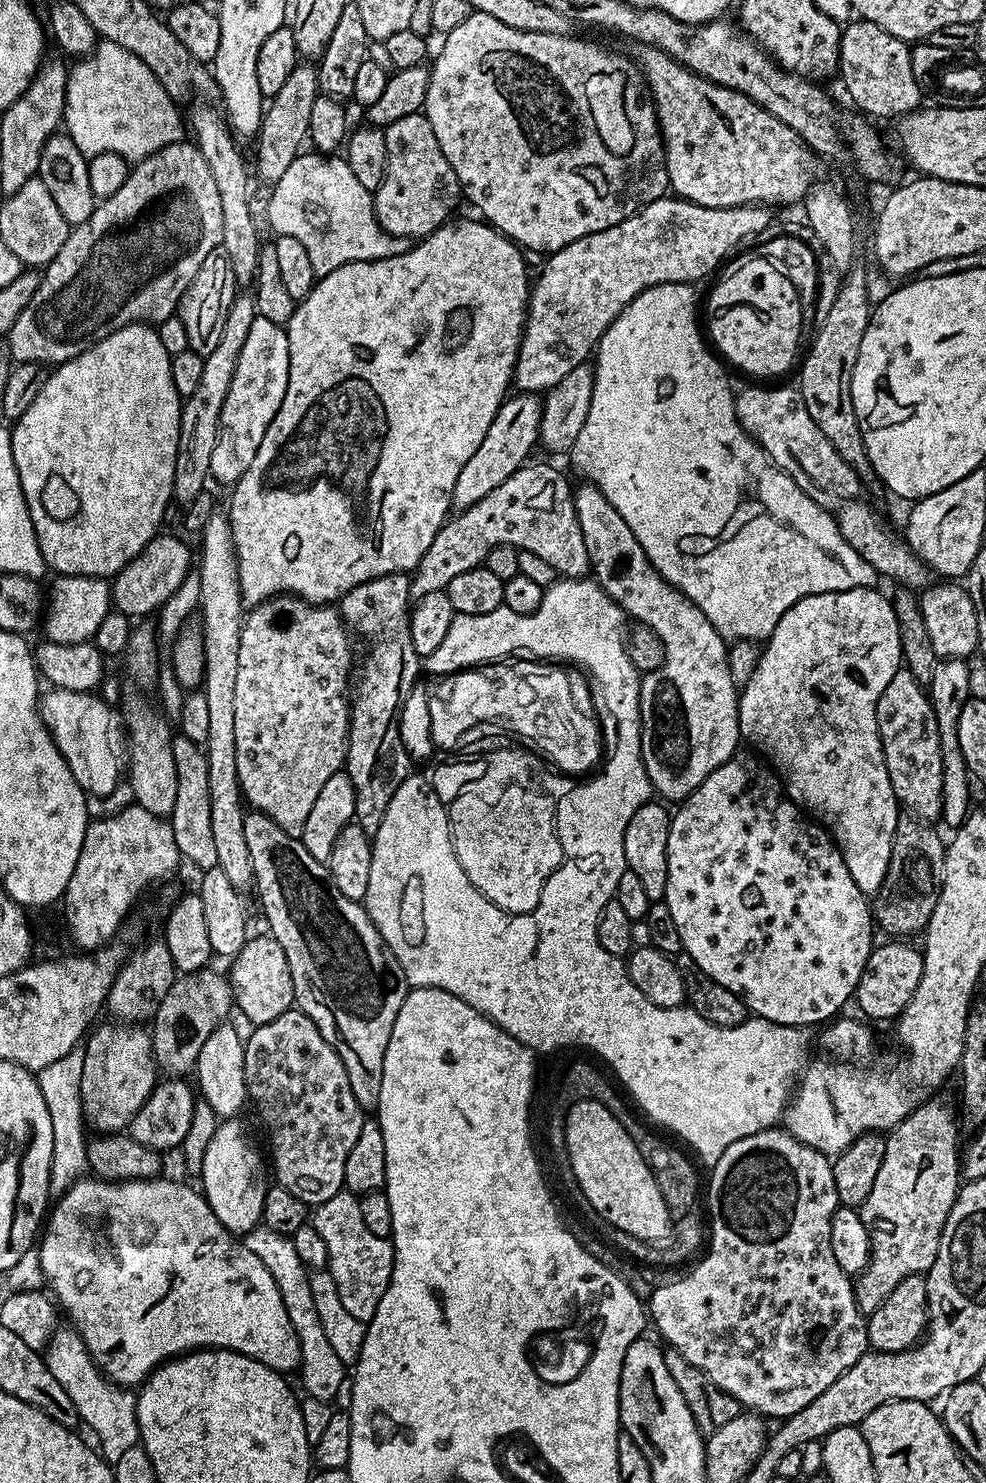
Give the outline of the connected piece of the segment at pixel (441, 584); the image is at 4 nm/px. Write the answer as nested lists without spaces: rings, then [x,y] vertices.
[[[525,463],[523,468],[510,474],[502,486],[494,486],[494,490],[474,506],[459,509],[445,520],[434,542],[430,542],[430,550],[422,554],[419,566],[411,573],[413,601],[422,598],[422,594],[447,589],[450,578],[458,578],[458,574],[466,574],[466,570],[481,567],[486,554],[502,544],[538,554],[538,558],[550,562],[561,577],[589,575],[592,557],[582,538],[582,526],[578,526],[573,485],[568,485],[567,478],[558,469],[532,463]]]

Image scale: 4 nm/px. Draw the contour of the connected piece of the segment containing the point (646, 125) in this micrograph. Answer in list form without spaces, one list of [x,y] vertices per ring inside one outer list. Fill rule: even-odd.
[[[474,10],[470,18],[462,22],[462,26],[450,30],[443,37],[444,45],[441,46],[436,61],[435,56],[431,61],[428,74],[430,86],[426,90],[426,102],[422,111],[428,117],[430,126],[434,126],[438,146],[442,146],[446,162],[450,162],[450,166],[454,166],[454,174],[458,174],[463,199],[469,200],[487,223],[509,240],[516,241],[521,249],[529,253],[551,254],[562,250],[562,246],[570,246],[570,242],[578,242],[578,238],[586,238],[586,234],[618,226],[618,222],[630,218],[642,205],[661,199],[662,192],[659,192],[659,188],[668,184],[668,169],[662,166],[664,142],[660,135],[660,126],[656,122],[656,109],[651,99],[645,98],[639,67],[633,61],[631,64],[620,52],[611,52],[592,40],[583,40],[580,36],[572,35],[516,30],[514,26],[506,26],[506,22],[498,22],[498,18],[490,18],[490,14]]]

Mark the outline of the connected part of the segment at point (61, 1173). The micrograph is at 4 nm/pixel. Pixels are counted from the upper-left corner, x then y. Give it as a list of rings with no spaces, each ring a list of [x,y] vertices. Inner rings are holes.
[[[73,1050],[70,1054],[66,1054],[66,1058],[58,1058],[58,1062],[50,1062],[50,1066],[35,1073],[38,1086],[42,1090],[42,1098],[46,1101],[46,1110],[50,1110],[50,1127],[54,1130],[54,1150],[48,1187],[56,1194],[67,1192],[71,1184],[80,1180],[89,1171],[89,1137],[84,1136],[86,1121],[84,1107],[80,1101],[83,1061],[83,1051]]]

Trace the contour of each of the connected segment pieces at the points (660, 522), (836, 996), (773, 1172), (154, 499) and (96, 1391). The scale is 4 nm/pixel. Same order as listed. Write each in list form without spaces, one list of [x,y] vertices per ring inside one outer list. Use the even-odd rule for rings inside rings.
[[[659,284],[644,288],[642,294],[638,294],[638,298],[630,301],[622,310],[622,314],[614,318],[606,334],[602,334],[594,353],[596,377],[594,392],[590,394],[590,414],[586,414],[586,423],[582,426],[582,434],[578,434],[578,442],[574,442],[570,459],[584,475],[583,479],[602,490],[602,494],[606,494],[614,510],[622,514],[634,538],[638,538],[638,542],[644,547],[644,553],[651,560],[652,567],[673,588],[680,589],[693,604],[699,606],[710,623],[720,630],[728,628],[727,635],[732,635],[736,640],[763,641],[772,635],[782,614],[786,614],[786,610],[793,608],[802,597],[817,596],[823,592],[845,592],[851,588],[871,588],[877,583],[878,577],[874,566],[870,566],[870,562],[866,562],[866,558],[862,558],[862,554],[858,554],[858,550],[851,548],[842,538],[835,515],[829,509],[818,507],[787,472],[783,472],[772,463],[771,458],[741,426],[736,416],[734,387],[732,388],[727,374],[724,373],[725,365],[721,357],[706,343],[701,325],[700,328],[696,325],[694,289],[692,284]]]
[[[737,754],[722,766],[718,766],[718,770],[714,770],[707,776],[702,786],[693,790],[688,795],[688,799],[677,807],[680,809],[675,809],[668,839],[666,894],[662,902],[670,906],[674,926],[678,926],[678,938],[682,938],[683,955],[692,959],[714,982],[738,994],[738,998],[742,998],[742,1002],[752,1016],[761,1016],[763,1020],[779,1024],[813,1026],[812,1024],[821,1023],[820,1025],[823,1025],[839,1013],[836,1011],[847,1000],[849,1003],[853,999],[858,978],[873,950],[874,917],[870,900],[862,890],[858,890],[854,878],[850,878],[850,870],[846,870],[846,862],[831,835],[819,823],[809,819],[788,797],[780,777],[773,769],[763,759],[752,756]]]
[[[773,1126],[726,1146],[718,1162],[711,1165],[710,1172],[712,1177],[706,1180],[709,1216],[707,1219],[710,1221],[708,1253],[706,1248],[703,1255],[691,1265],[692,1272],[654,1289],[652,1301],[647,1301],[646,1308],[650,1313],[651,1323],[653,1320],[660,1331],[659,1339],[668,1348],[678,1350],[678,1354],[682,1354],[686,1362],[694,1362],[694,1366],[698,1366],[698,1370],[702,1370],[710,1378],[710,1382],[714,1382],[714,1386],[730,1394],[741,1406],[753,1413],[765,1418],[787,1418],[810,1406],[810,1402],[814,1402],[814,1398],[818,1398],[822,1390],[830,1387],[846,1369],[854,1366],[854,1362],[858,1362],[858,1358],[862,1358],[865,1352],[869,1351],[868,1321],[865,1313],[861,1312],[856,1304],[853,1277],[846,1275],[842,1266],[838,1266],[838,1261],[834,1259],[834,1250],[830,1247],[830,1222],[836,1209],[841,1207],[838,1194],[834,1190],[832,1160],[824,1153],[795,1140],[783,1127]]]
[[[144,322],[127,324],[111,332],[105,340],[97,340],[90,348],[85,348],[79,356],[72,360],[65,360],[55,369],[56,372],[45,379],[38,398],[15,421],[12,428],[12,449],[14,462],[18,470],[20,485],[24,491],[24,500],[28,504],[28,513],[40,543],[40,552],[44,556],[44,563],[53,573],[66,576],[94,576],[111,578],[134,559],[141,550],[157,535],[160,519],[168,508],[168,500],[173,499],[172,483],[176,469],[176,451],[180,448],[180,413],[182,411],[182,397],[176,392],[172,381],[172,362],[168,352],[162,346],[159,331]]]
[[[75,1327],[56,1330],[46,1347],[46,1359],[50,1374],[58,1378],[62,1390],[70,1394],[70,1402],[78,1410],[83,1427],[88,1427],[100,1439],[99,1451],[109,1465],[115,1466],[126,1450],[140,1444],[140,1427],[136,1417],[136,1396],[127,1387],[113,1384],[92,1359],[92,1353]]]

